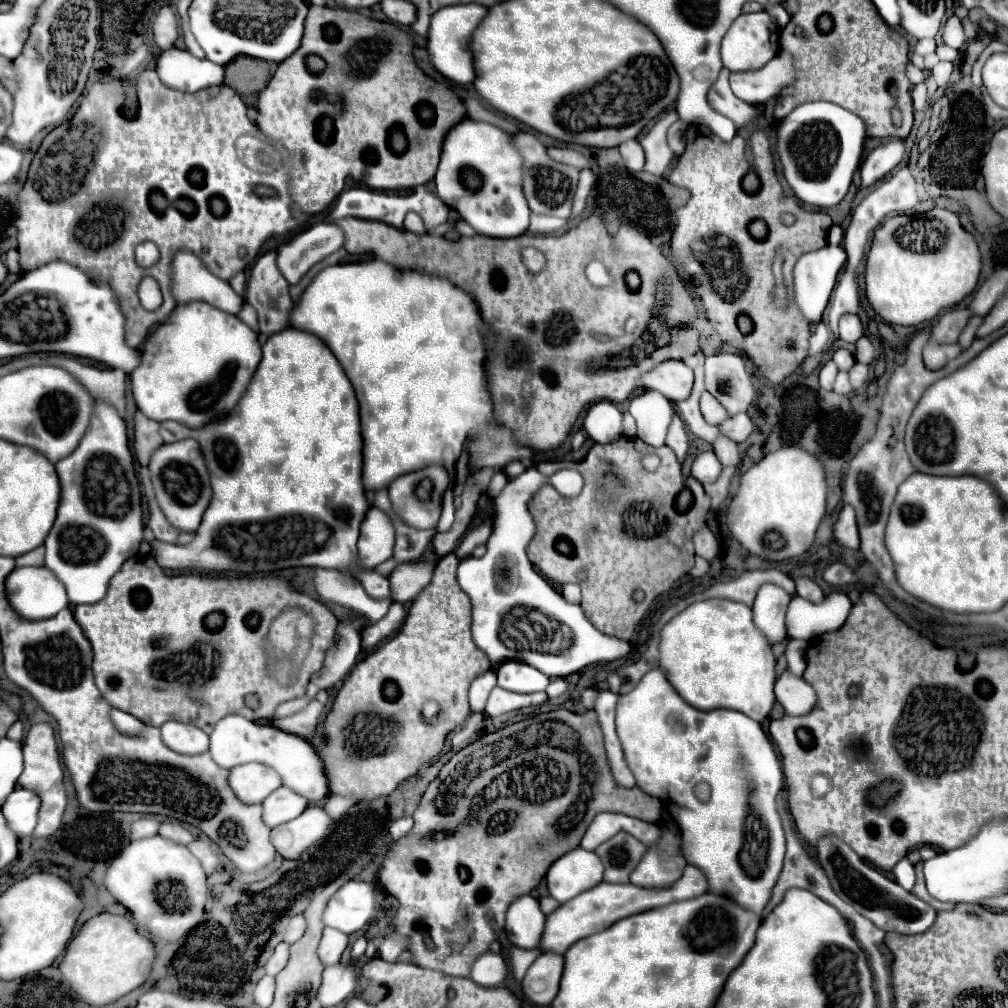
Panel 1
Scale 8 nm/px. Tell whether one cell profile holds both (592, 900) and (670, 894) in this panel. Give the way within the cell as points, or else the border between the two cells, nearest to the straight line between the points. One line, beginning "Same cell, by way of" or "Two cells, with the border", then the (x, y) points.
Same cell, by way of (631, 891)

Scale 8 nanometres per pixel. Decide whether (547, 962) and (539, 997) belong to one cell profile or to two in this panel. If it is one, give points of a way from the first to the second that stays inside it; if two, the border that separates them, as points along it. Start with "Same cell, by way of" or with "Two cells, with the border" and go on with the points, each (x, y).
Same cell, by way of (547, 994)

